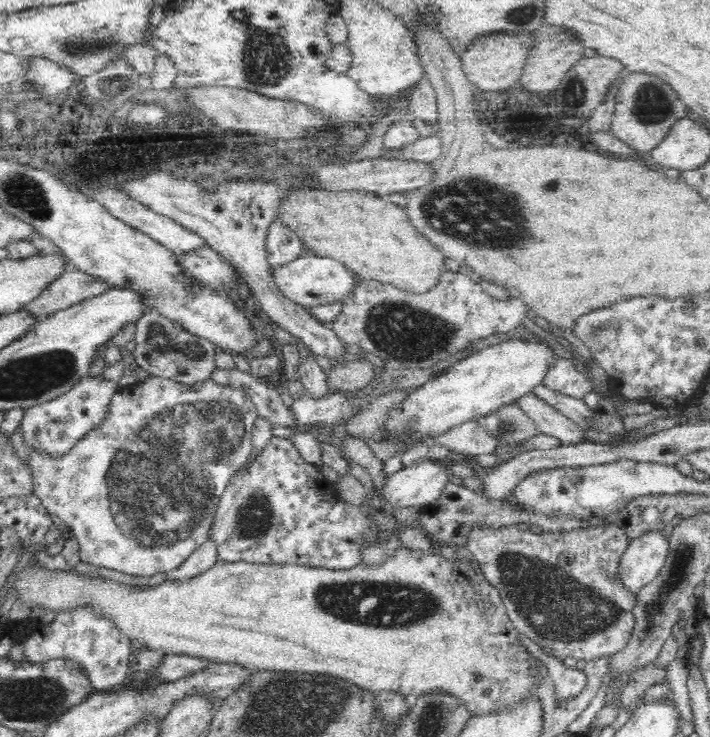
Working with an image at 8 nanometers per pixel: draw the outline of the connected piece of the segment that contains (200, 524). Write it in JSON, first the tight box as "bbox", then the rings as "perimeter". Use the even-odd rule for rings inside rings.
{"bbox":[29,377,258,578],"perimeter":[[[150,377],[142,383],[126,385],[120,388],[113,397],[110,414],[106,416],[105,423],[96,431],[92,431],[90,435],[83,437],[69,454],[58,460],[50,459],[42,453],[31,454],[29,466],[33,478],[33,494],[40,498],[49,514],[59,516],[71,528],[73,536],[80,543],[79,561],[96,568],[108,568],[114,572],[142,576],[142,578],[150,578],[158,572],[168,573],[180,566],[209,537],[218,504],[226,488],[229,487],[230,480],[236,476],[236,472],[245,467],[247,458],[250,456],[251,436],[258,417],[257,406],[242,390],[217,385],[213,381],[186,389],[174,380]]]}

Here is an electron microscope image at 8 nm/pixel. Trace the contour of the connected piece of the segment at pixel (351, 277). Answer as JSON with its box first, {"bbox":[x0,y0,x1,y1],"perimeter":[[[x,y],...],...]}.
{"bbox":[267,253,357,308],"perimeter":[[[308,253],[304,256],[295,256],[282,264],[270,264],[267,274],[271,278],[271,283],[284,298],[306,308],[344,300],[345,296],[354,288],[357,280],[354,273],[348,270],[342,262],[327,256],[316,256]]]}

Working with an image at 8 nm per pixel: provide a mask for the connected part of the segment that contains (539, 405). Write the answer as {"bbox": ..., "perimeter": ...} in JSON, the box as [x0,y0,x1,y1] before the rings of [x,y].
{"bbox":[512,393,584,444],"perimeter":[[[533,393],[524,394],[512,402],[535,424],[538,432],[558,438],[561,444],[584,442],[584,429],[570,422],[557,408],[540,400]]]}

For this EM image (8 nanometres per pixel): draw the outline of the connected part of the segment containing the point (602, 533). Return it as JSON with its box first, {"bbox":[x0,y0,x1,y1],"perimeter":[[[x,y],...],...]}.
{"bbox":[465,521,642,663],"perimeter":[[[610,521],[590,525],[588,527],[571,528],[570,530],[543,530],[542,532],[532,532],[530,529],[522,530],[518,525],[506,525],[503,527],[474,525],[465,536],[465,546],[468,548],[475,560],[475,565],[480,572],[484,574],[486,580],[489,580],[500,591],[503,604],[507,608],[507,613],[518,632],[522,632],[525,636],[534,640],[542,648],[552,650],[556,658],[564,660],[567,656],[572,656],[576,660],[585,660],[590,663],[592,660],[598,660],[602,657],[610,658],[617,652],[626,648],[633,635],[636,622],[636,608],[641,604],[642,599],[638,591],[632,591],[625,580],[620,576],[620,568],[622,564],[622,556],[626,552],[630,544],[630,537],[626,534],[624,528]]]}

